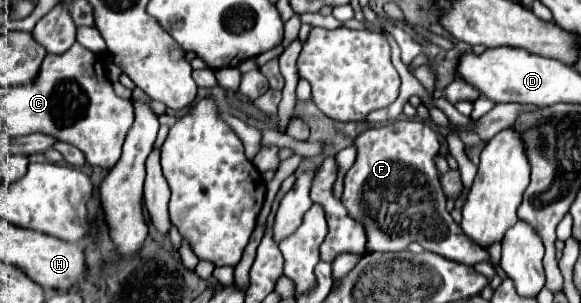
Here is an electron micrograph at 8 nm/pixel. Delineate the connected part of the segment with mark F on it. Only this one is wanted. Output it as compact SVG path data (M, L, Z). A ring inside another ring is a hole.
M399 119L391 125L371 127L353 141L357 159L345 175L341 203L359 221L367 235L367 251L397 253L407 251L409 243L419 243L445 259L475 265L489 261L489 253L475 247L445 209L447 197L441 189L435 157L439 135L417 119Z

